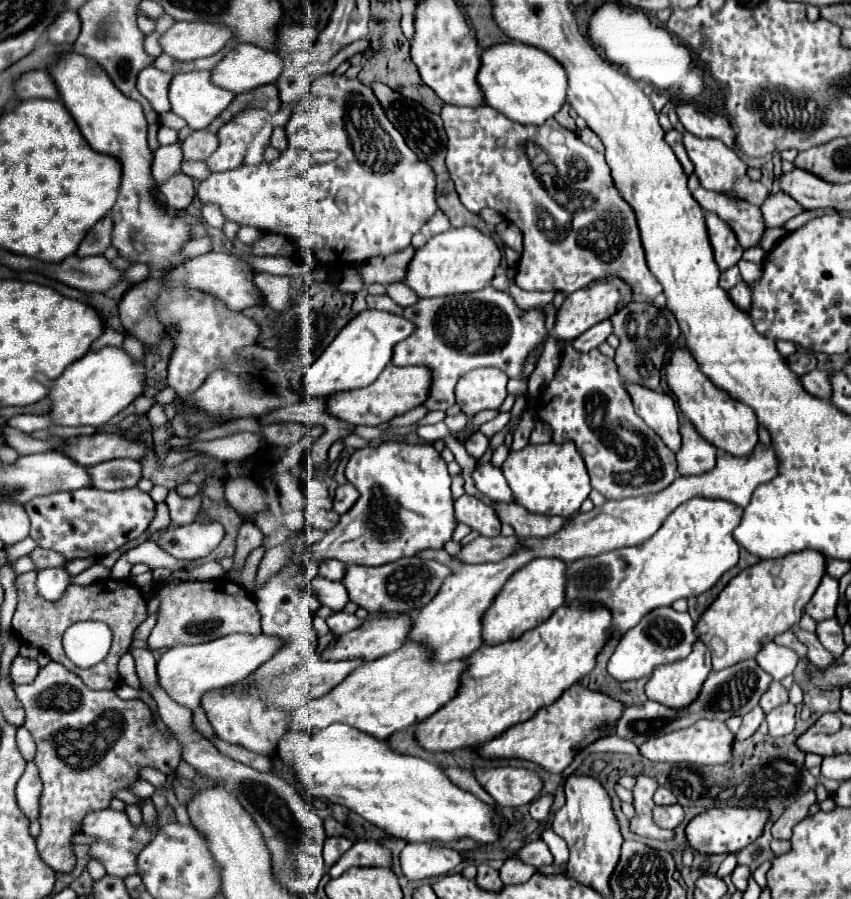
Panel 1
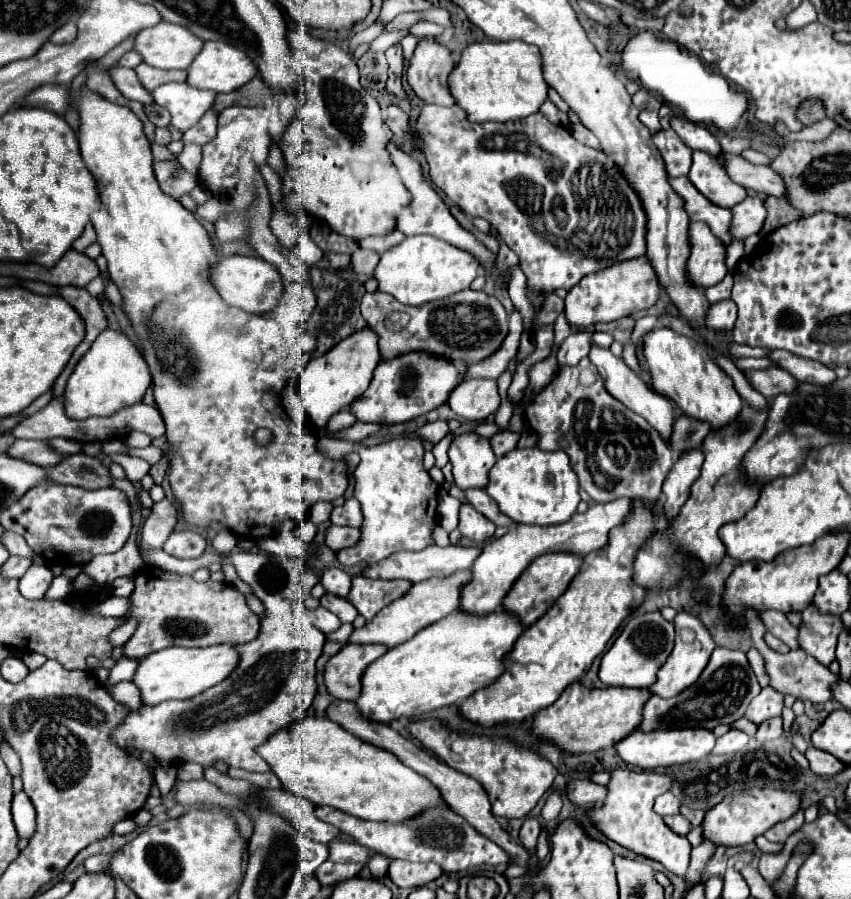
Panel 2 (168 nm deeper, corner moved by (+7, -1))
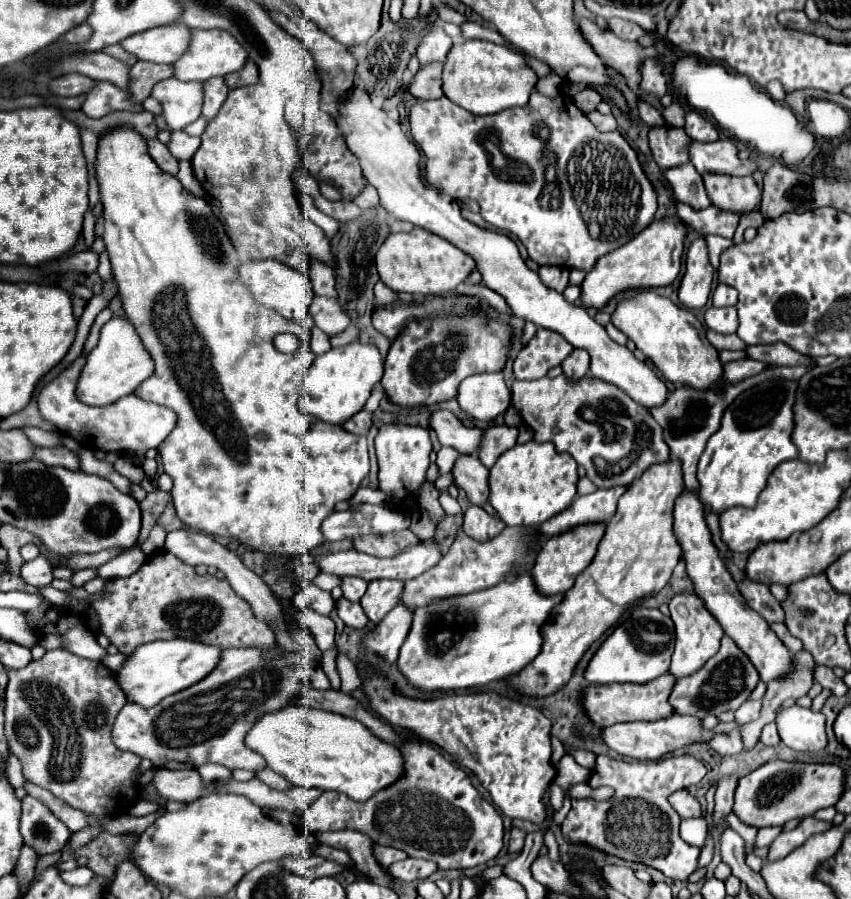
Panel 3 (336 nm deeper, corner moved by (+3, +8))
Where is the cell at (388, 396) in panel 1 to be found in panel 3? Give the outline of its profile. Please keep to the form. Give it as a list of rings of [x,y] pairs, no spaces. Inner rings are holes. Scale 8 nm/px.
[[[481,315],[415,319],[391,343],[381,379],[387,401],[399,407],[435,405],[453,399],[459,383],[475,373],[501,371],[507,359],[511,329],[501,321],[485,323]]]

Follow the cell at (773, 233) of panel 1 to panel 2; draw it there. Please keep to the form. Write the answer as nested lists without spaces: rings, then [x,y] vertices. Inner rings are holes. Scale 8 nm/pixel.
[[[733,240],[731,244],[727,244],[727,252],[725,252],[725,266],[729,272],[733,272],[737,268],[737,262],[743,258],[743,240]]]

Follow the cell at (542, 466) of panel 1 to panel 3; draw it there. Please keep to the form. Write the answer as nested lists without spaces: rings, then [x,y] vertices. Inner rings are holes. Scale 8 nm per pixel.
[[[529,441],[505,451],[491,467],[489,503],[505,525],[539,525],[565,511],[577,497],[577,463],[569,453],[557,453],[551,441]]]

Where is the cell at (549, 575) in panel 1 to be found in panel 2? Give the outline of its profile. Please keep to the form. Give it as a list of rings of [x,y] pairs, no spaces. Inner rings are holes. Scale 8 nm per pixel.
[[[547,554],[537,558],[535,562],[531,562],[531,566],[527,566],[527,570],[517,578],[515,586],[511,588],[511,592],[505,596],[503,608],[511,610],[511,614],[519,616],[523,620],[525,626],[531,626],[533,622],[537,622],[553,604],[555,600],[567,590],[569,582],[573,580],[573,576],[579,572],[581,568],[581,558],[575,558],[575,554]]]

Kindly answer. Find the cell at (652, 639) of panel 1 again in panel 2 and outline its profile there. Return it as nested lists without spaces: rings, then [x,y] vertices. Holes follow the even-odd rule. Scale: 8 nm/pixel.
[[[647,612],[643,616],[629,618],[619,638],[601,658],[599,680],[605,686],[633,686],[633,688],[651,686],[651,682],[655,682],[659,666],[663,666],[663,662],[673,650],[673,638],[675,638],[673,624],[667,622],[659,612]]]

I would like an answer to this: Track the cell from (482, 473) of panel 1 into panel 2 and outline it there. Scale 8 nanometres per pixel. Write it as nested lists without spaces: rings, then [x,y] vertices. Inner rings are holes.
[[[475,430],[457,434],[451,440],[449,462],[453,466],[455,484],[461,490],[485,488],[495,460],[497,458],[489,446],[489,440],[479,436]]]

